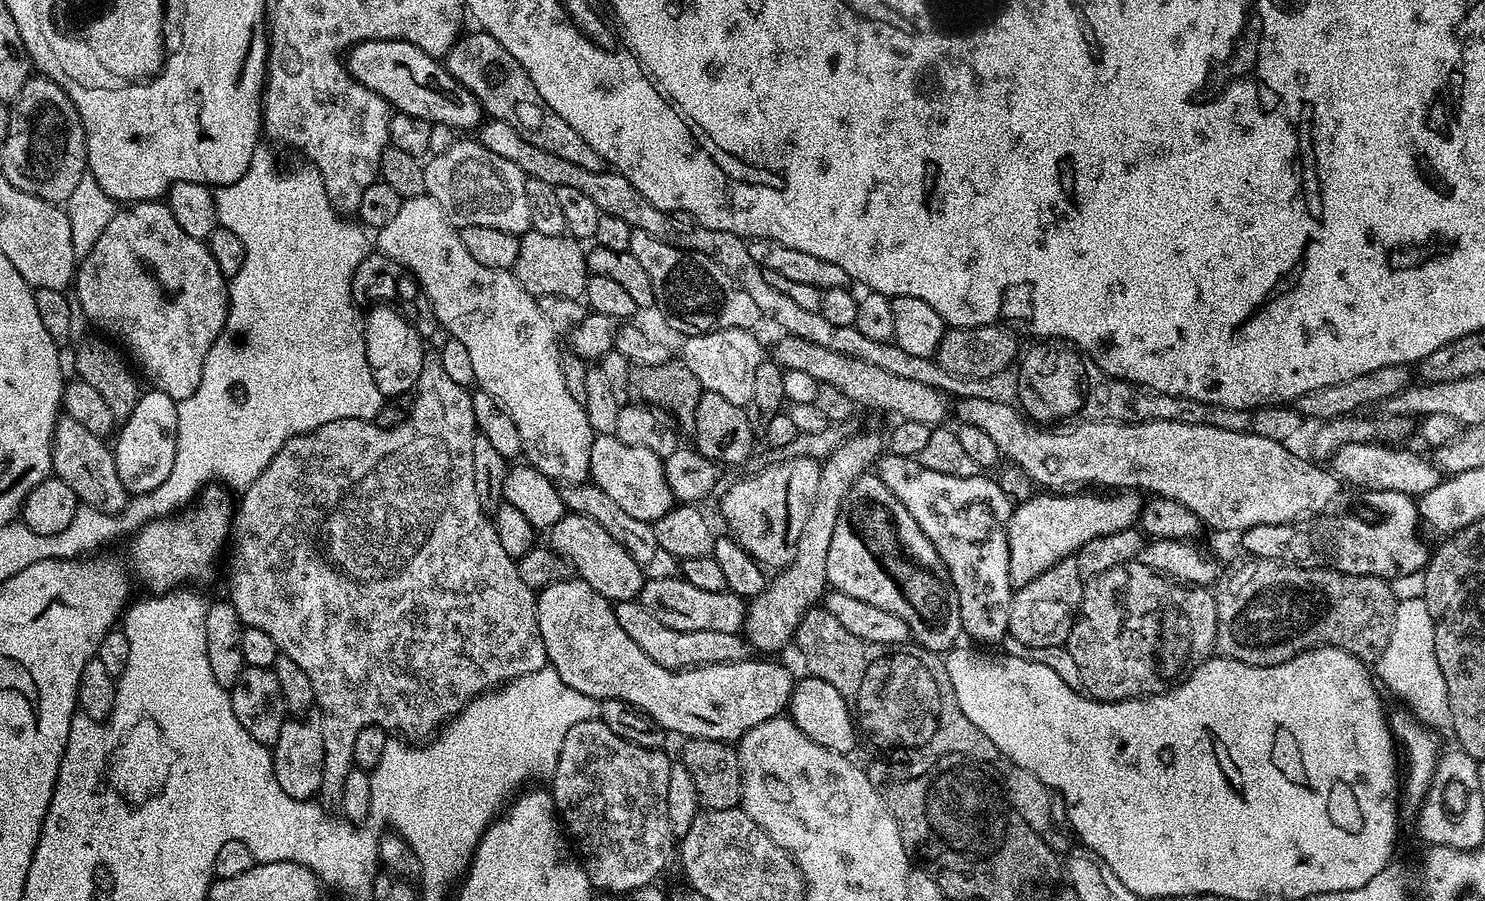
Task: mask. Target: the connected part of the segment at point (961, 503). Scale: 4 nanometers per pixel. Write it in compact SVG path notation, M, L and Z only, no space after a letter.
M893 452L881 455L880 459L877 460L874 465L874 472L875 475L880 477L880 481L890 490L890 494L894 494L894 498L898 498L898 502L902 502L902 506L906 506L906 510L910 510L910 518L914 518L914 522L918 522L918 526L922 526L922 534L926 534L926 538L930 538L934 550L940 555L942 562L948 568L952 585L958 594L958 602L960 603L961 633L963 633L965 637L973 636L976 640L1003 641L1004 637L1009 635L1008 611L1012 605L1012 597L1014 595L1014 583L1012 584L1012 576L1014 580L1014 556L1013 553L1008 550L1008 520L1012 516L1013 501L1008 501L1007 494L988 477L991 475L977 474L970 478L954 478L954 474L938 474L934 470L926 470L920 465L919 459L911 456L899 456Z

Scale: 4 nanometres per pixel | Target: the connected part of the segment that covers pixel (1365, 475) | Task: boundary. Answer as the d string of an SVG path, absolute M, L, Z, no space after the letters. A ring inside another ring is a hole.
M1384 442L1347 444L1331 456L1330 468L1345 485L1353 484L1354 487L1365 488L1368 492L1396 492L1392 494L1399 494L1404 498L1422 497L1440 484L1441 469L1431 459L1423 460L1400 447L1404 446L1389 446Z

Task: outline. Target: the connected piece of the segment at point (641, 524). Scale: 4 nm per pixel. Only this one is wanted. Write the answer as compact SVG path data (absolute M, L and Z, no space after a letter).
M593 482L563 485L560 488L560 497L567 511L590 517L592 521L598 523L598 526L601 526L602 530L606 531L606 534L610 534L610 538L614 538L614 542L621 544L630 554L630 558L638 562L644 577L653 580L677 575L678 561L676 557L666 554L662 546L658 546L651 523L647 520L630 518L630 514L626 514L626 510L622 510L622 506L614 502L614 498L607 497L606 493Z

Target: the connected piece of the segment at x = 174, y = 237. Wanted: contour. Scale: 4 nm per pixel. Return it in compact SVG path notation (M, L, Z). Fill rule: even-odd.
M136 202L121 207L94 244L87 257L79 261L74 277L74 299L81 303L89 325L117 336L132 351L131 359L140 363L153 389L170 394L174 401L185 400L202 382L202 366L210 346L218 338L228 317L229 281L218 270L207 243L190 238L164 202Z

